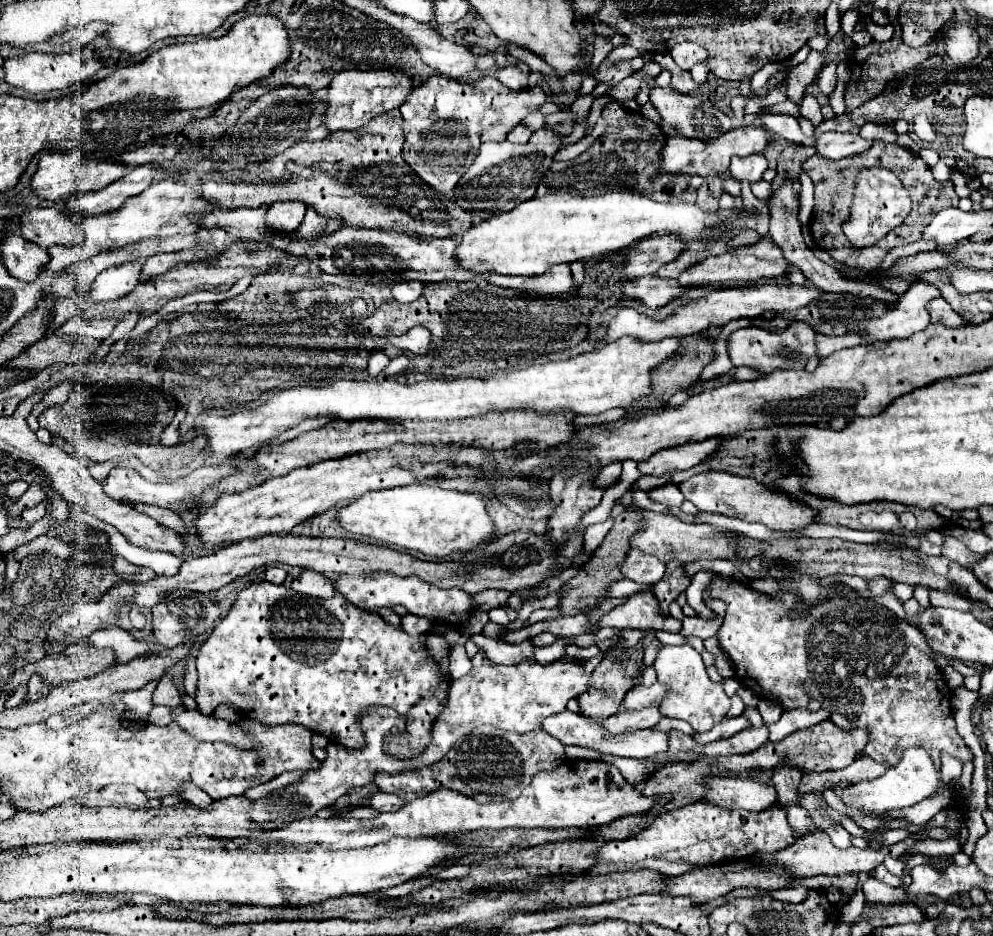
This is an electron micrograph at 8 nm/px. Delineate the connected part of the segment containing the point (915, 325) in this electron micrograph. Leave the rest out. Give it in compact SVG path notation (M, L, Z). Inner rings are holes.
M922 280L918 284L912 284L912 288L898 300L898 304L888 314L876 320L868 320L858 334L870 340L892 340L920 332L930 324L926 304L938 296L940 288L932 282Z

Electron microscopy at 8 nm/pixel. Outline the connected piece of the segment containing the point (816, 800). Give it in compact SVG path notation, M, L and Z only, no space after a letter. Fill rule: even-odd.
M806 794L806 796L800 796L800 806L802 806L806 812L812 812L812 810L822 810L822 800L824 800L824 796Z

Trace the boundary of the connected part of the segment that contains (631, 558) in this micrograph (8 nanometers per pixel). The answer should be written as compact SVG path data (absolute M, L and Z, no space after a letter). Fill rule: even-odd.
M630 548L624 562L620 564L620 572L624 578L634 580L636 584L652 588L656 582L662 580L666 566L660 560L656 560L656 556L644 554L638 548Z

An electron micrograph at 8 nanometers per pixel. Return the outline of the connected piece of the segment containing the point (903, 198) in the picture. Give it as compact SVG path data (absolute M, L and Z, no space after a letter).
M868 168L856 176L854 202L850 210L850 220L844 224L844 234L850 242L858 242L860 248L876 244L892 228L902 224L910 212L910 196L902 182L886 168Z

